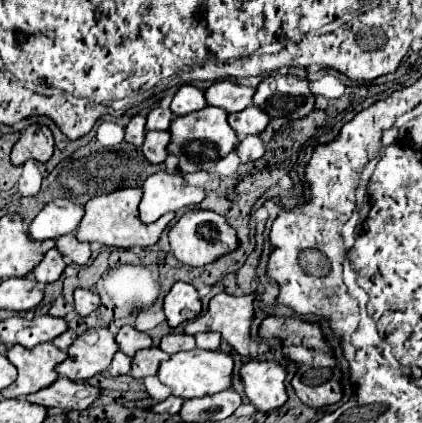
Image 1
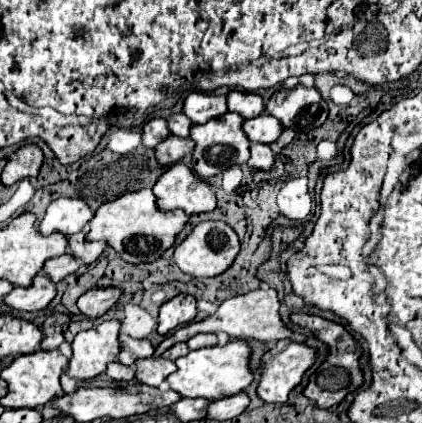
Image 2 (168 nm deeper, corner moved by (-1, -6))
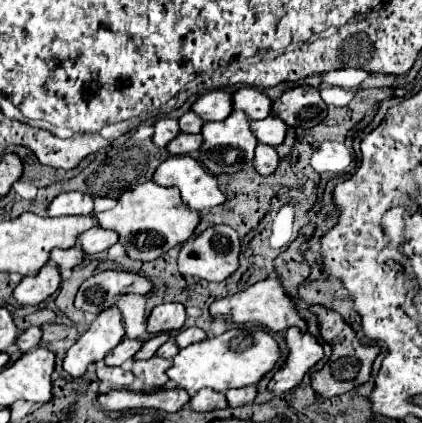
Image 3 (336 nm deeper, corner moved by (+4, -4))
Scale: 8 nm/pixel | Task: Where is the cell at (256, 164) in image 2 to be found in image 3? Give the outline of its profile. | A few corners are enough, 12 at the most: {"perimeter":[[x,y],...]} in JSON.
{"perimeter":[[258,144],[254,162],[262,176],[278,168],[274,146]]}

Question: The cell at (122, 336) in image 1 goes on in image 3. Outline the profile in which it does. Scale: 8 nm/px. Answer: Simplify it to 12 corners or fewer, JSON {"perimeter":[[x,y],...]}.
{"perimeter":[[124,340],[104,358],[120,366],[140,350],[140,340]]}

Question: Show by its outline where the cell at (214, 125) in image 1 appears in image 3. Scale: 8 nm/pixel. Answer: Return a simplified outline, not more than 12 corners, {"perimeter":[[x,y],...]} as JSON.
{"perimeter":[[240,110],[206,122],[198,160],[216,176],[254,160],[258,140]]}

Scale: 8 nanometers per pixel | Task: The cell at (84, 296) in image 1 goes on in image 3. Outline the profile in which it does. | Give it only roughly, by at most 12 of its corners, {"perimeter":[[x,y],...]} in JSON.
{"perimeter":[[106,270],[82,282],[74,306],[98,314],[122,294],[148,294],[152,280]]}

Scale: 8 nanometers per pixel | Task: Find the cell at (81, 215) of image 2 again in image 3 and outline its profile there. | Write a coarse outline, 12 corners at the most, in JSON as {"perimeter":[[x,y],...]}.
{"perimeter":[[64,192],[48,206],[48,216],[80,216],[94,212],[84,192]]}

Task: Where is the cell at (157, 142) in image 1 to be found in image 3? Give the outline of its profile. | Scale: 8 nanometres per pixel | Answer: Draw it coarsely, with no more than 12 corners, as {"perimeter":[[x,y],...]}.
{"perimeter":[[180,134],[170,154],[190,154],[202,146],[202,134]]}

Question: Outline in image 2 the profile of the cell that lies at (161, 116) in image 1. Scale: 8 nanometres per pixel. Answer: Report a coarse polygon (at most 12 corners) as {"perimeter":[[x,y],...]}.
{"perimeter":[[173,114],[167,120],[171,134],[189,136],[189,118]]}

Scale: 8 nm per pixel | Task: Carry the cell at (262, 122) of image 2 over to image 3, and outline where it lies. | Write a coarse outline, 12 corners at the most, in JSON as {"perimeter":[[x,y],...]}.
{"perimeter":[[276,116],[252,120],[258,142],[280,146],[288,126]]}

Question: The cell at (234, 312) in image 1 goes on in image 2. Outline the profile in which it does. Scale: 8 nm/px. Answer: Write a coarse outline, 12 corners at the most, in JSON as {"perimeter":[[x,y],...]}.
{"perimeter":[[273,288],[225,300],[215,314],[177,328],[161,356],[199,332],[273,344],[305,334],[283,326]]}

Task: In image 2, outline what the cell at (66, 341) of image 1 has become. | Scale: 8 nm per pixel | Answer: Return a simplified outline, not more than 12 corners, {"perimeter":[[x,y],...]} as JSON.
{"perimeter":[[61,332],[47,334],[41,350],[57,350],[65,342]]}

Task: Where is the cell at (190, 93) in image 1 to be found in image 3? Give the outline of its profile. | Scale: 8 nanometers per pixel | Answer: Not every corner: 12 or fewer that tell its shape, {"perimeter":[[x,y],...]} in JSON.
{"perimeter":[[224,90],[202,94],[192,112],[204,122],[226,120],[234,110]]}

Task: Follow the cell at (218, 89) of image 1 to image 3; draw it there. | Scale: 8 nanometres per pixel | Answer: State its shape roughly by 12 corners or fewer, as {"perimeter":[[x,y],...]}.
{"perimeter":[[258,88],[234,92],[234,108],[250,120],[272,112],[272,100]]}

